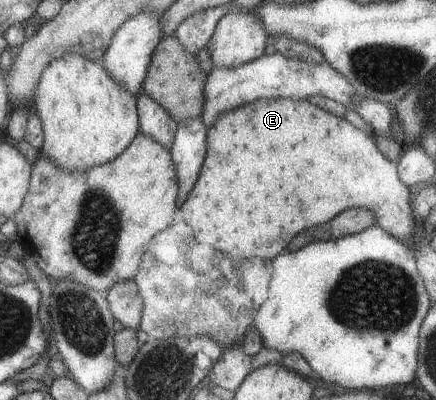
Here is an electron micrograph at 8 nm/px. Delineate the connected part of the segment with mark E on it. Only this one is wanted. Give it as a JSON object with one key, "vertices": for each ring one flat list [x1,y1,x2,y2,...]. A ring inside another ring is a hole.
{"vertices":[[307,98,299,100,283,99,261,99,248,102,245,106,235,107,230,111,225,111,221,115,217,115,217,119,213,121,213,125,206,129,206,153,201,170,199,171,197,181,193,185,193,189,189,189,185,201,181,201,181,205,177,210,178,217,183,219,189,229,193,231,195,240,199,243,209,245,221,253,225,253,228,257,235,260,244,259,245,257,261,257,261,259,273,259,279,251,285,251,283,247,288,245,293,237,308,229,309,227,319,226,326,223,341,211,349,208,364,208,375,215,376,225,402,241,405,245,411,245,413,235,420,233,418,221,413,217,412,207,410,206,412,189,401,183,398,177,396,162,386,159,377,150,375,143,376,136,372,136,364,130,353,127,344,118,335,117,315,105,311,105]]}

